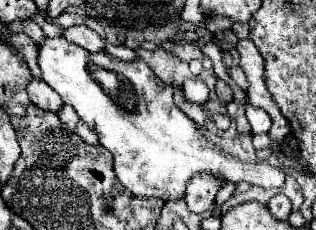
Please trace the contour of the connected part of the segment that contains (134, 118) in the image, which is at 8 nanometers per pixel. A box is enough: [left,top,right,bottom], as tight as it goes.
[37,36,287,202]

